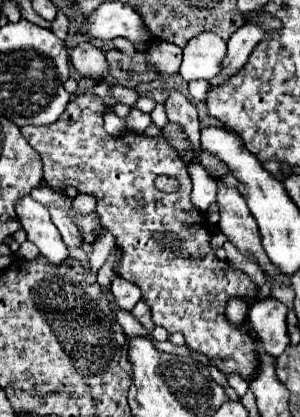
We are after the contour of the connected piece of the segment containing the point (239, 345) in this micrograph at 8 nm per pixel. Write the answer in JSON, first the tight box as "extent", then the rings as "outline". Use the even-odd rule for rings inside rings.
{"extent":[22,92,260,382],"outline":[[[84,92],[84,94],[76,96],[76,100],[68,102],[64,114],[62,114],[56,122],[48,124],[48,126],[24,126],[24,128],[22,128],[24,138],[28,138],[30,146],[32,146],[32,148],[40,154],[40,158],[42,158],[42,164],[44,164],[44,180],[46,180],[50,186],[58,186],[58,188],[74,186],[80,194],[90,194],[90,196],[94,194],[94,198],[96,198],[96,214],[100,217],[101,226],[114,236],[116,246],[122,250],[122,258],[120,258],[120,264],[118,264],[118,274],[120,274],[122,278],[126,278],[128,282],[136,284],[136,286],[142,290],[142,298],[144,298],[146,304],[150,306],[154,324],[166,328],[170,334],[172,334],[172,332],[182,332],[184,338],[186,338],[186,346],[188,346],[192,352],[198,352],[198,354],[208,356],[210,362],[228,360],[228,364],[216,364],[218,370],[220,370],[222,374],[226,374],[226,376],[228,376],[228,374],[240,374],[240,376],[248,382],[248,378],[252,378],[252,374],[256,374],[256,344],[252,342],[250,328],[244,326],[244,324],[238,324],[238,326],[230,324],[230,322],[226,320],[226,314],[224,314],[224,312],[226,312],[226,304],[228,304],[230,298],[242,298],[242,300],[246,300],[246,304],[250,306],[252,302],[256,302],[260,288],[258,288],[246,274],[240,274],[240,270],[236,270],[232,264],[228,264],[226,260],[216,258],[216,254],[214,254],[214,250],[212,250],[212,246],[210,246],[212,234],[210,234],[210,230],[206,228],[206,220],[204,220],[204,216],[200,214],[200,210],[198,210],[194,204],[190,204],[192,180],[190,180],[188,170],[186,170],[186,164],[184,164],[184,160],[178,156],[176,148],[174,148],[172,144],[168,144],[164,136],[146,136],[146,134],[136,134],[136,132],[124,132],[124,134],[120,134],[120,136],[112,136],[112,134],[108,134],[108,132],[104,130],[102,112],[104,112],[104,102],[102,102],[102,98],[96,96],[96,94],[92,94],[92,92]],[[160,174],[166,174],[166,176],[170,176],[170,178],[176,178],[182,188],[180,188],[178,192],[172,192],[172,194],[160,192],[160,190],[154,186],[154,180],[156,180],[156,176],[160,176]]]}

